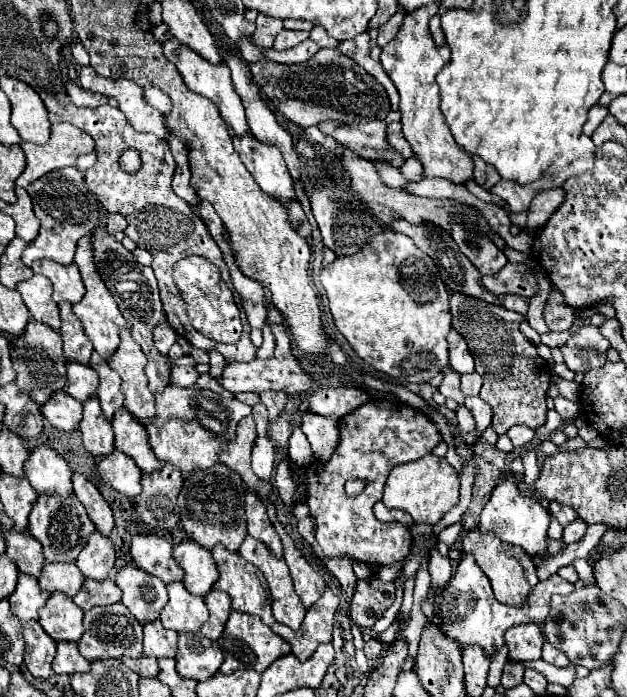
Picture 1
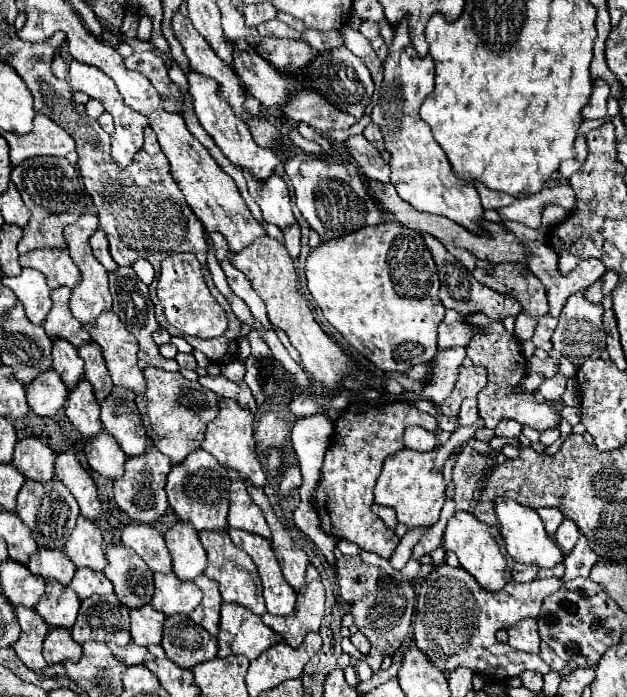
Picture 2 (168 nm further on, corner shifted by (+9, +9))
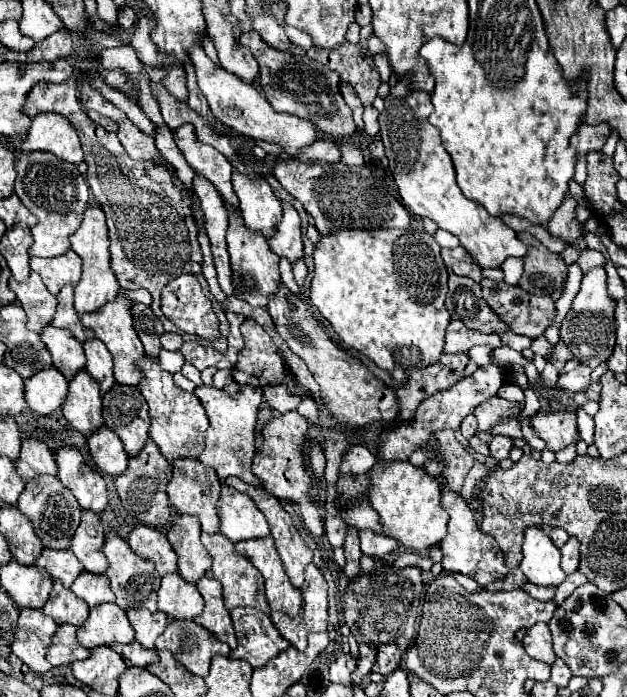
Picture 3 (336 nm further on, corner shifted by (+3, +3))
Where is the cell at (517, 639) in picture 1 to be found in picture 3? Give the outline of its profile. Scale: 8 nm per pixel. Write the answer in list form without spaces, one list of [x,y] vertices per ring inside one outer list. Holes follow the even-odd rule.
[[[546,623],[532,625],[526,631],[522,643],[524,643],[524,649],[526,649],[526,653],[530,657],[540,659],[540,661],[544,661],[548,665],[552,665],[556,661],[556,655],[552,651],[552,635],[550,635],[550,629],[548,629]]]

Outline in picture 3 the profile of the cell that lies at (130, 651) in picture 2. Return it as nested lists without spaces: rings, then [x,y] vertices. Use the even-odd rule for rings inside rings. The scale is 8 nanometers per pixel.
[[[132,641],[128,645],[120,645],[118,653],[122,655],[122,659],[128,667],[148,667],[150,663],[158,661],[156,649],[144,649],[138,641]]]

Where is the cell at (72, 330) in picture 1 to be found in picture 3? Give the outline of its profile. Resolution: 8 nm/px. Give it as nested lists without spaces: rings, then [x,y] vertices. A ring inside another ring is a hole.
[[[66,285],[58,295],[58,309],[54,313],[54,319],[52,319],[52,325],[54,327],[60,327],[60,329],[68,329],[72,331],[72,335],[84,343],[86,341],[86,335],[84,335],[84,325],[80,323],[80,317],[74,309],[74,285]]]

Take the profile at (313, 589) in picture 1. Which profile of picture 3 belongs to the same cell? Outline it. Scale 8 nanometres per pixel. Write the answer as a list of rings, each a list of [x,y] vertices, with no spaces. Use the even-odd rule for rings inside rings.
[[[228,477],[224,483],[230,485],[230,487],[234,487],[234,489],[238,489],[240,493],[246,493],[246,495],[256,503],[256,507],[264,513],[264,517],[266,517],[266,521],[268,521],[268,525],[270,525],[270,533],[272,533],[272,537],[274,537],[274,541],[276,541],[276,549],[278,549],[278,553],[280,553],[280,557],[282,557],[284,569],[286,569],[292,585],[300,589],[302,583],[304,583],[304,569],[306,569],[306,565],[312,561],[312,551],[306,547],[304,539],[302,539],[300,533],[296,531],[296,527],[294,527],[294,523],[292,523],[292,517],[284,511],[284,507],[280,505],[280,501],[278,501],[276,497],[272,497],[270,493],[266,493],[262,487],[248,485],[248,483],[244,483],[244,481],[238,481],[236,477]]]

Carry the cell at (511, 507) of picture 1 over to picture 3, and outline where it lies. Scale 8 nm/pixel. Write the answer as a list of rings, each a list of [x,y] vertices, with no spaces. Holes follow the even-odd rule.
[[[530,527],[524,533],[522,553],[524,561],[520,563],[520,569],[530,583],[558,587],[564,581],[566,573],[560,567],[560,551],[540,527]]]

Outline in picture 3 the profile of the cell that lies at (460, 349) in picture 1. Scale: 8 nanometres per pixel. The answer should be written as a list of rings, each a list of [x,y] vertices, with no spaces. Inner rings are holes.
[[[450,321],[448,329],[446,329],[446,345],[444,351],[446,353],[466,353],[476,345],[492,345],[492,347],[500,347],[500,337],[492,335],[484,335],[472,329],[466,329],[466,325],[462,325],[462,321]]]

